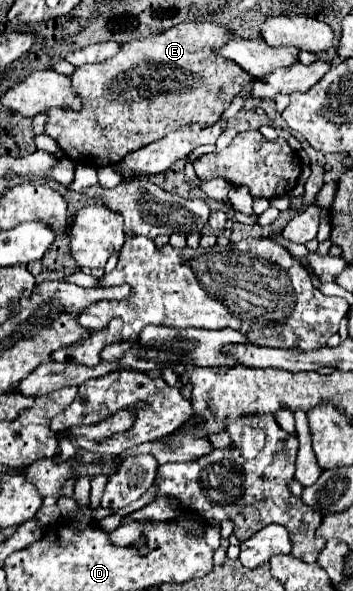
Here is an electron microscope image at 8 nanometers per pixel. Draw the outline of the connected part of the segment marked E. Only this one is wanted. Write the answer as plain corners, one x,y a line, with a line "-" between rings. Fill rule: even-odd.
183,23
163,33
123,43
119,53
109,61
75,67
69,79
73,91
81,97
81,109
49,109
49,113
45,113
45,133
57,141
59,149
71,161
89,167
105,167
121,163
127,153
137,151
153,141
159,141
167,133
183,129
189,123
213,125
229,107
233,97
239,95
243,87
251,83
249,73
245,73
237,63
227,61
213,51
225,45
229,37
231,31
215,23

